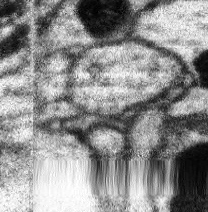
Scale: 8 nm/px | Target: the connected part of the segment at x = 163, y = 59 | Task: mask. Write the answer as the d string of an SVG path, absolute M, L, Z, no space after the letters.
M131 37L125 41L86 48L84 54L76 57L69 98L88 113L118 117L125 113L127 109L133 109L135 105L147 104L159 99L170 87L180 85L181 79L187 73L189 73L189 70L187 70L186 65L174 53L161 49L152 43Z

